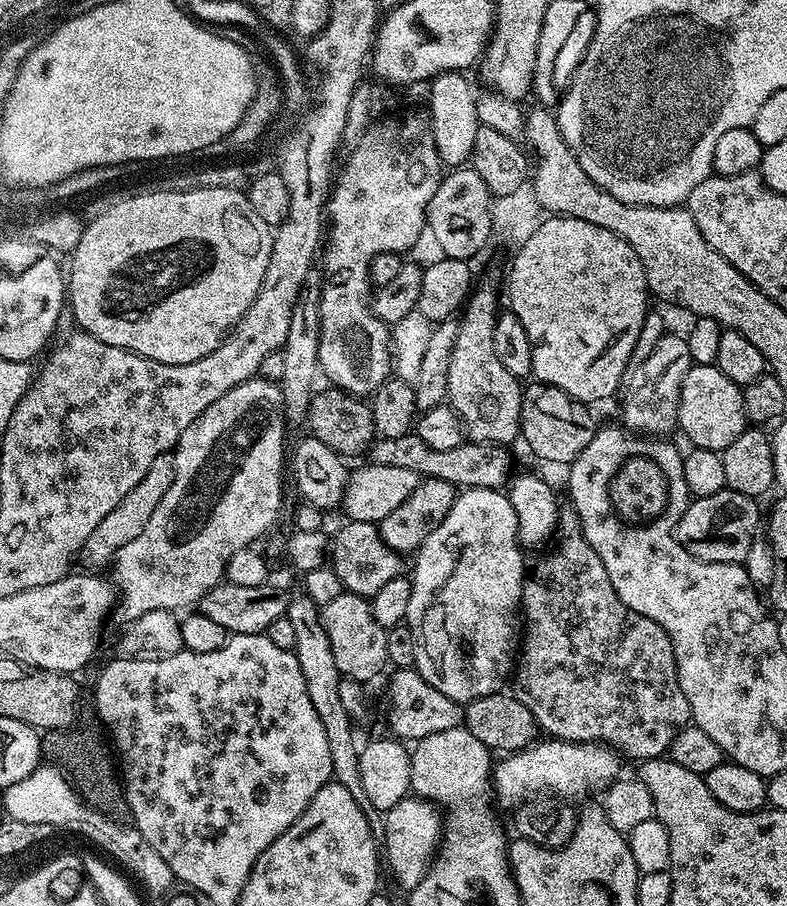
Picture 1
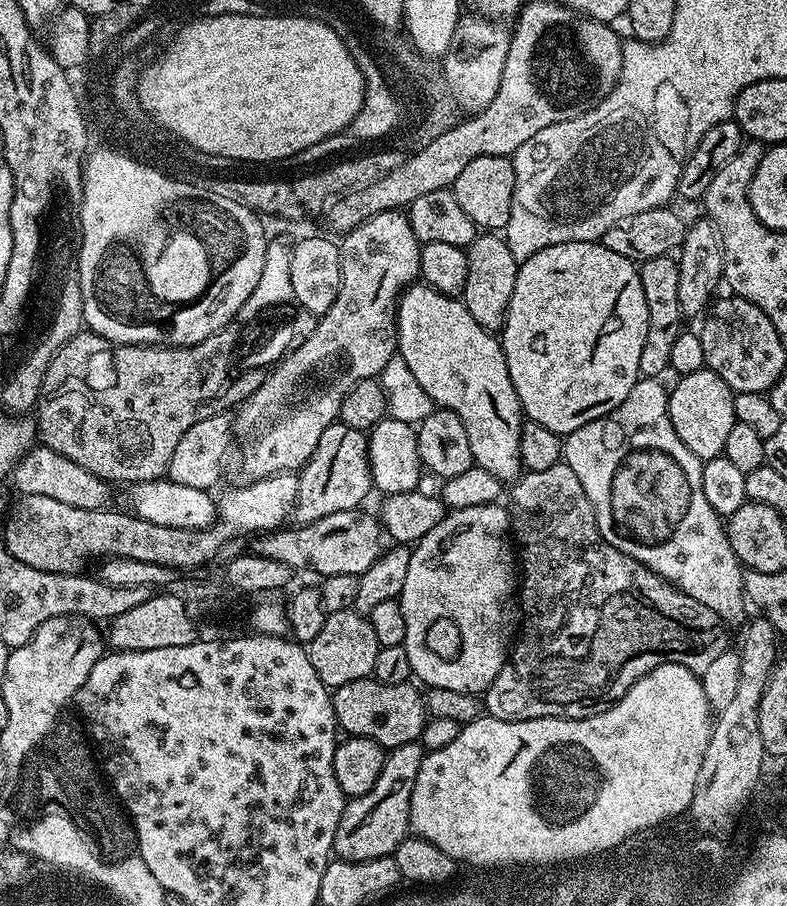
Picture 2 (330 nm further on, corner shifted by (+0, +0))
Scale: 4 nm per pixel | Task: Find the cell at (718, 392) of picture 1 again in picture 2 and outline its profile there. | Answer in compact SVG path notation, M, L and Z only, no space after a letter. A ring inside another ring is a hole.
M708 367L694 370L694 374L681 376L675 382L668 393L668 413L678 438L702 462L723 456L726 437L736 424L733 390Z

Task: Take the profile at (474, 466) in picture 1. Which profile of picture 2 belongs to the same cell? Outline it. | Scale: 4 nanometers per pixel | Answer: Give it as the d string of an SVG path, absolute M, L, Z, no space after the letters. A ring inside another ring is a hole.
M339 422L326 426L314 454L298 472L298 498L294 516L300 524L318 522L326 514L338 514L338 510L360 508L373 491L372 471L368 461L368 437L354 426Z

